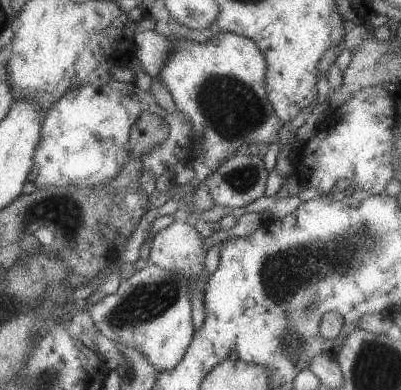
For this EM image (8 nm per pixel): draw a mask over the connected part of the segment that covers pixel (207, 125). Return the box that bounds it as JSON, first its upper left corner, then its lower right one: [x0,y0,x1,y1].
[158,32,284,180]

